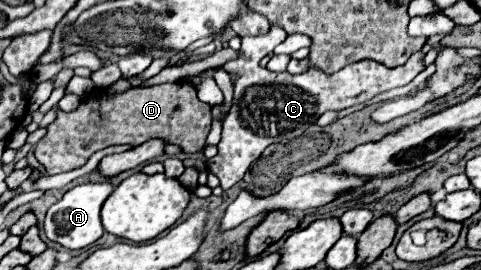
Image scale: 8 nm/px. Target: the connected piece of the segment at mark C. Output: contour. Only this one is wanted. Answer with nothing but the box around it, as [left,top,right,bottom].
[206,26,424,190]

